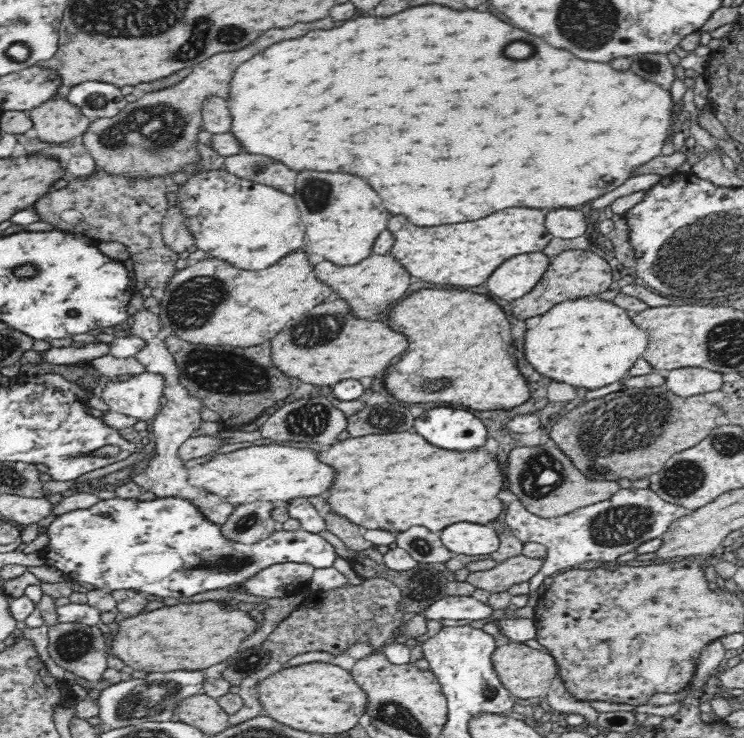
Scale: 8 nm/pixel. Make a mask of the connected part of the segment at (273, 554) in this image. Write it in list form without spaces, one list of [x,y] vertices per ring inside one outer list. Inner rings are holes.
[[[114,497],[101,500],[92,508],[71,510],[57,516],[50,526],[47,535],[49,542],[42,549],[45,564],[54,566],[63,572],[67,579],[78,583],[93,584],[96,589],[138,590],[152,598],[180,598],[194,596],[205,590],[218,590],[226,586],[242,585],[257,572],[282,562],[305,562],[317,569],[330,568],[338,557],[334,547],[316,533],[302,528],[297,531],[280,529],[266,540],[244,545],[224,539],[220,526],[204,519],[204,515],[192,503],[182,498],[155,498],[148,501]],[[108,513],[107,517],[102,514]]]

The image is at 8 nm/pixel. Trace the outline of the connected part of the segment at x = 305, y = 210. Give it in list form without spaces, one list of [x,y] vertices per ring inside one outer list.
[[[300,172],[296,180],[295,202],[305,224],[305,235],[314,254],[336,266],[352,266],[372,255],[376,237],[387,228],[388,210],[368,182],[348,174]]]

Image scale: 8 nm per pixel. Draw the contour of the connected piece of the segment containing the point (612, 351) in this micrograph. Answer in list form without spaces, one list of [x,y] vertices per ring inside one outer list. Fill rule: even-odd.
[[[596,296],[565,300],[543,315],[536,328],[526,331],[526,361],[550,380],[572,387],[602,388],[627,378],[632,366],[643,357],[649,344],[644,329],[632,324],[627,310]]]

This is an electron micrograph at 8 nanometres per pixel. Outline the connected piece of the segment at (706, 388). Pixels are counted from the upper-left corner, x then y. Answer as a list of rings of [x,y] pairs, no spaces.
[[[703,367],[676,368],[665,373],[668,390],[682,398],[720,390],[724,386],[723,375]]]

